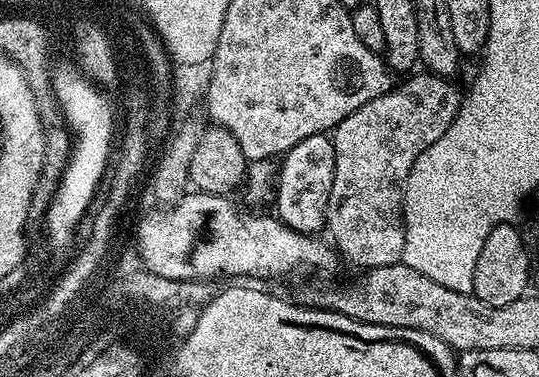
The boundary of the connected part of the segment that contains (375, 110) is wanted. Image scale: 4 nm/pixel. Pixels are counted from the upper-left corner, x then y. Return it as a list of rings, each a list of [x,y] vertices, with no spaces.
[[[428,72],[420,73],[409,76],[414,78],[407,79],[402,86],[400,83],[382,98],[371,100],[363,104],[363,108],[351,112],[351,116],[340,122],[331,134],[335,148],[335,180],[331,184],[325,224],[328,237],[338,255],[344,261],[346,258],[347,261],[361,266],[357,268],[383,268],[401,261],[405,243],[403,187],[409,169],[431,143],[439,140],[439,136],[443,136],[447,128],[451,128],[451,120],[455,120],[461,107],[462,91],[457,91],[450,79]]]

